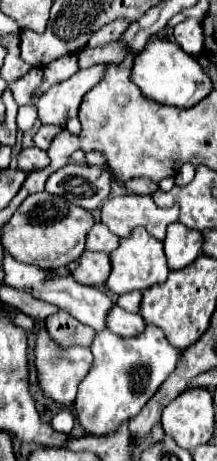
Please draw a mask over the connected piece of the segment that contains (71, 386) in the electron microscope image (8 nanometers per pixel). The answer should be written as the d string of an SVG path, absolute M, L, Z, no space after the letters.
M39 330L35 356L37 356L35 364L37 364L37 372L39 372L39 384L41 384L41 390L45 392L45 396L53 398L61 406L71 406L73 400L75 400L79 382L85 378L85 374L93 366L91 350L83 348L83 346L67 346L67 348L63 348L57 342L53 342L45 330Z

